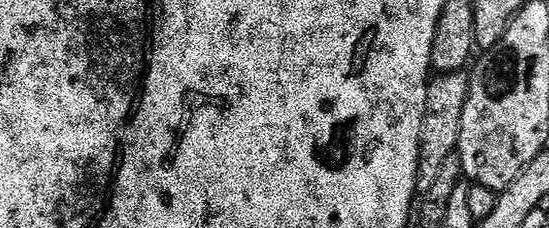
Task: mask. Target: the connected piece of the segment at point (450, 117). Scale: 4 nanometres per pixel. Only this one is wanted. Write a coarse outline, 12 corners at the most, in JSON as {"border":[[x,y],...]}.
{"border":[[467,71],[433,75],[426,90],[416,191],[457,155]]}

